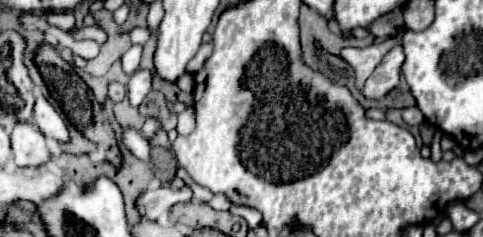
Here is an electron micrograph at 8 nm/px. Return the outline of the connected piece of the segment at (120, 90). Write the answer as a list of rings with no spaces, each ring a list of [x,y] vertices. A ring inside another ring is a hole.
[[[110,83],[108,85],[108,97],[112,103],[118,103],[126,97],[126,87],[122,83]]]

